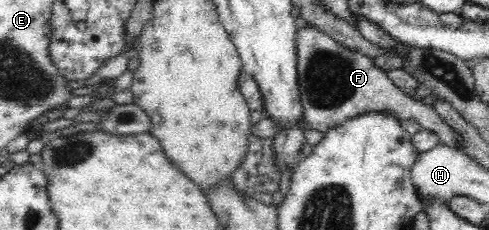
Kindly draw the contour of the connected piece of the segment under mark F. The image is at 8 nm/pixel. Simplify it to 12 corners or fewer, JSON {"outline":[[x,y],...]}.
{"outline":[[314,26],[297,28],[308,129],[369,111],[413,119],[457,150],[456,130],[382,63]]}

